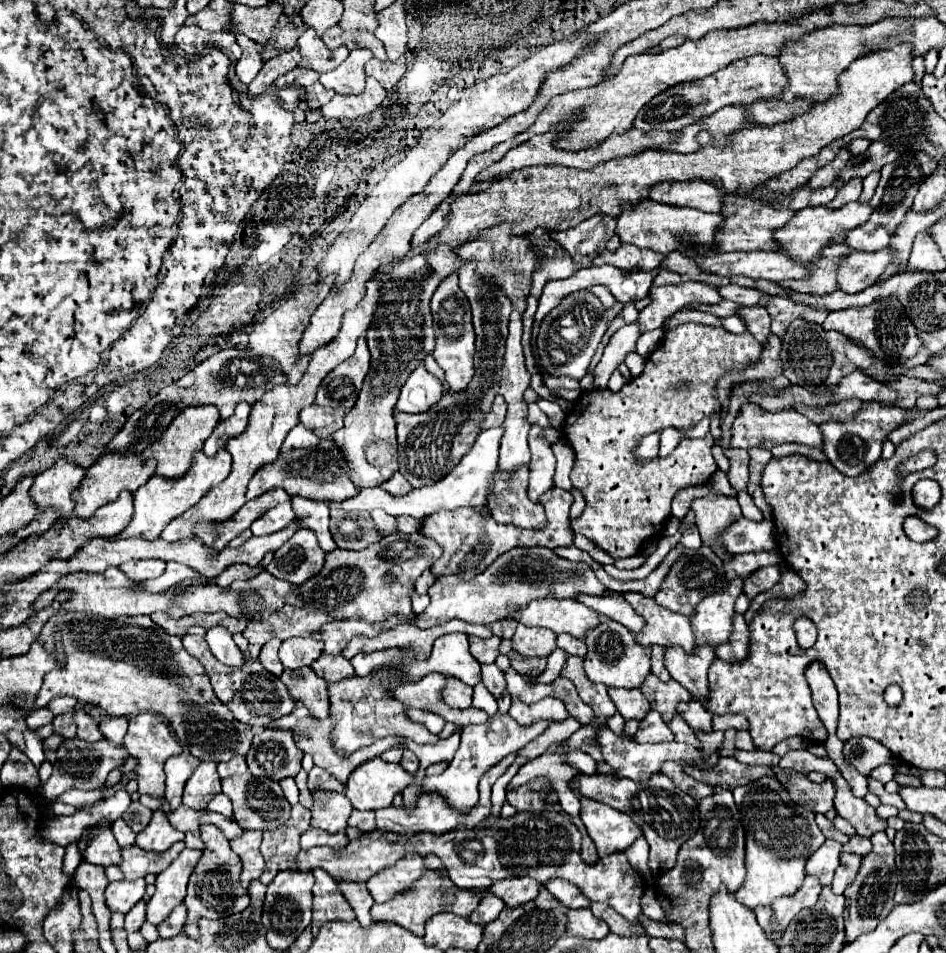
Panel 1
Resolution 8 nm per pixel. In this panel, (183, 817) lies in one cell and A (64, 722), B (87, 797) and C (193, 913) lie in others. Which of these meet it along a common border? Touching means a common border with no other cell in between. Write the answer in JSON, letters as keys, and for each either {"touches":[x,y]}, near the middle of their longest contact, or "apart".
{"A":"apart","B":"apart","C":{"touches":[201,825]}}

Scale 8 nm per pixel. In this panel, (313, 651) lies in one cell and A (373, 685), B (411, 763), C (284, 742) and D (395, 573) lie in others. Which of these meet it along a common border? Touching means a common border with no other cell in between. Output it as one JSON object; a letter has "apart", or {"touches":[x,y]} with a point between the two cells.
{"A":"apart","B":"apart","C":"apart","D":{"touches":[296,636]}}

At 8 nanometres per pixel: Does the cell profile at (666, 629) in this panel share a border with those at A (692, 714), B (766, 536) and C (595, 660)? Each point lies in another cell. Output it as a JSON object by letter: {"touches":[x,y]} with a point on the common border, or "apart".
{"A":"apart","B":"apart","C":{"touches":[638,642]}}

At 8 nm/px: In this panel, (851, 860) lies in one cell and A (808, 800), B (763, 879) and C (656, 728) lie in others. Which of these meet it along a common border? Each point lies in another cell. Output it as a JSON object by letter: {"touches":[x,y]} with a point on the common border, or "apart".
{"A":"apart","B":"apart","C":"apart"}

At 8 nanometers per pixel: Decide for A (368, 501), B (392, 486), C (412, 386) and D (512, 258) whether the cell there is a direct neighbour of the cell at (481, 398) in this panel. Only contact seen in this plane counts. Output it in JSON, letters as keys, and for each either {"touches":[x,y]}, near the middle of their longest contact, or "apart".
{"A":{"touches":[451,468]},"B":{"touches":[406,478]},"C":{"touches":[424,411]},"D":{"touches":[491,282]}}

